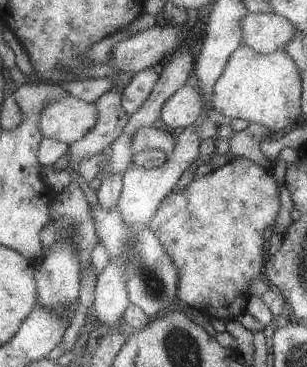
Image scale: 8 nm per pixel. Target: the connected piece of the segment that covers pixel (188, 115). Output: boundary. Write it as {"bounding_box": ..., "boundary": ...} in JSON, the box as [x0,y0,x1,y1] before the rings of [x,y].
{"bounding_box":[162,85,203,130],"boundary":[[[185,85],[176,95],[173,95],[164,106],[162,121],[169,130],[193,126],[203,116],[203,96],[192,86]]]}

